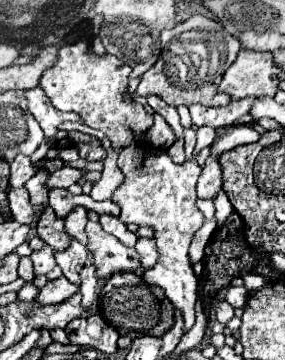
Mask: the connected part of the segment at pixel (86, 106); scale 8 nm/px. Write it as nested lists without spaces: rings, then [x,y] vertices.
[[[87,43],[65,45],[57,53],[55,65],[43,71],[41,87],[59,111],[77,113],[85,125],[101,129],[113,147],[119,153],[119,167],[125,175],[125,181],[115,189],[113,201],[119,205],[123,223],[137,223],[139,227],[149,225],[155,229],[155,241],[159,247],[159,261],[153,269],[143,273],[143,279],[149,285],[161,287],[173,305],[181,311],[187,333],[195,323],[195,303],[197,303],[197,275],[193,273],[189,261],[189,241],[193,233],[203,225],[205,217],[197,209],[195,185],[201,175],[197,159],[189,159],[181,165],[173,163],[165,151],[147,149],[143,143],[143,131],[153,125],[153,115],[145,111],[143,105],[131,101],[125,103],[121,93],[127,91],[131,67],[127,67],[115,55],[99,57]]]

